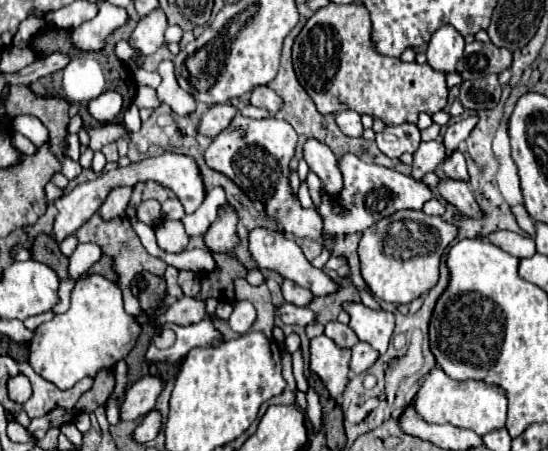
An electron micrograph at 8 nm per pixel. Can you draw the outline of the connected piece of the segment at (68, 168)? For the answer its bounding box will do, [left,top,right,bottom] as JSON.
[60,157,82,179]

